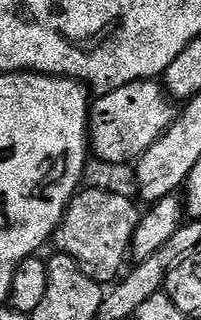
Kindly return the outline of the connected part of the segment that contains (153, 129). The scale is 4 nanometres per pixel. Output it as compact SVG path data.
M160 80L127 83L115 91L100 94L90 104L87 145L94 158L108 163L130 164L145 154L147 147L158 141L174 120L174 102Z

